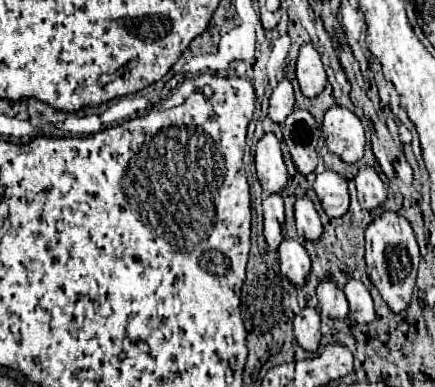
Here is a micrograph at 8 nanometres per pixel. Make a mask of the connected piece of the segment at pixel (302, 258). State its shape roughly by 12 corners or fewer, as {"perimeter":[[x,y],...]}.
{"perimeter":[[296,239],[278,247],[280,271],[304,285],[310,257]]}

